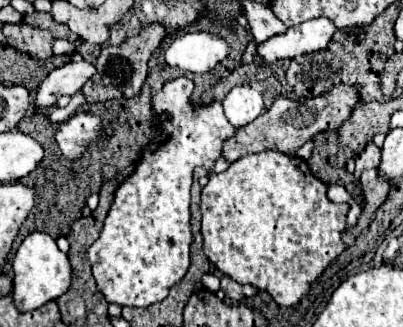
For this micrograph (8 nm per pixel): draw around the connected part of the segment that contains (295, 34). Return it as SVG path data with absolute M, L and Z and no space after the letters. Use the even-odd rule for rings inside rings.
M316 17L300 25L288 27L288 31L282 35L274 35L258 43L256 51L258 51L258 57L266 63L274 63L280 59L294 59L294 57L300 57L302 53L324 49L334 33L336 33L336 27L330 19Z

